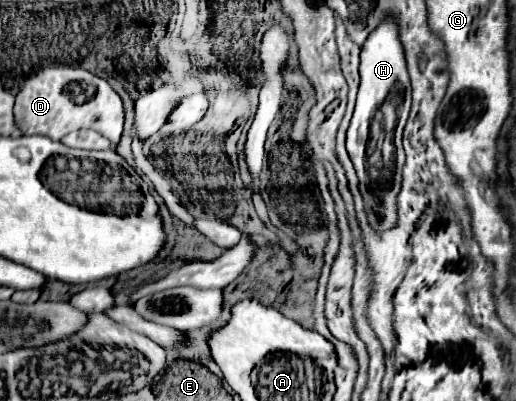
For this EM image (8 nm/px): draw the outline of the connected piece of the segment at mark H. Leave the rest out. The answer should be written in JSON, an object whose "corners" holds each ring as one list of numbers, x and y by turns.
{"corners":[[386,18,378,26,378,30,374,30,368,36,366,44,362,46,362,54,360,54,360,58,362,58,362,62,360,62,360,90,358,90,354,116,352,116,348,132,346,132,346,150,348,150,348,156,350,156,350,160,354,164,354,170,356,170,356,176,358,176,358,190,362,194,370,226,376,224,374,214,372,214,374,198,372,198,372,194,366,192,366,184,370,182,368,172,366,172,366,144,368,144,368,138,370,138,370,124,374,120,376,110,382,104,390,102,394,92,398,92,398,96,402,100,402,104,398,108,398,122,406,122,408,112,410,112,410,100,412,100,412,96,410,96,410,78,408,78,408,72,406,72,406,62,404,62,404,56,402,56,402,44,398,40,396,30,398,30,396,22,392,18]]}

